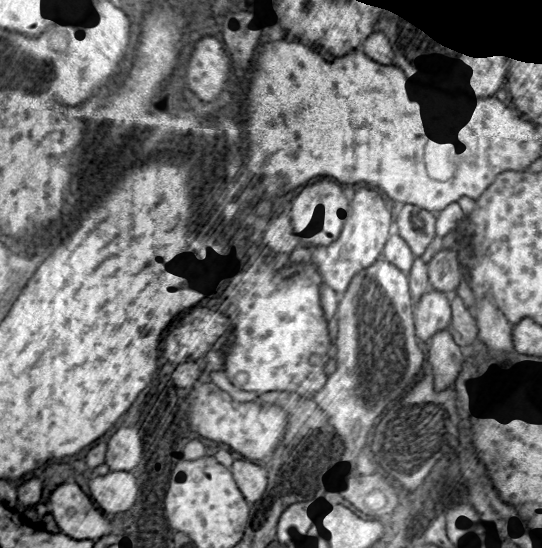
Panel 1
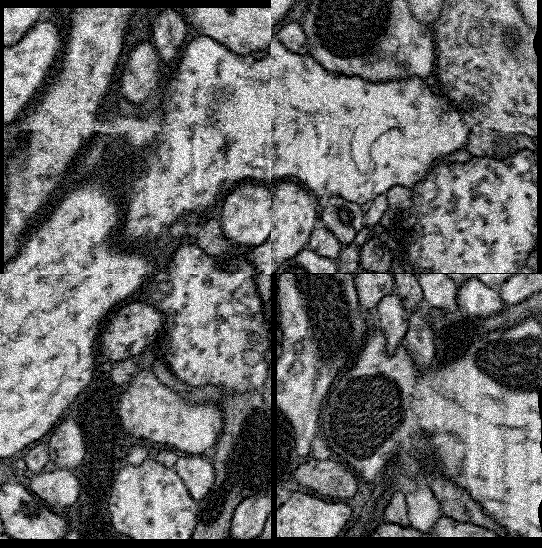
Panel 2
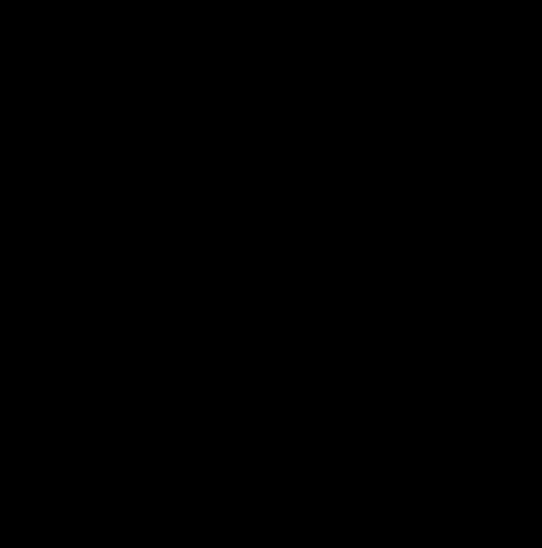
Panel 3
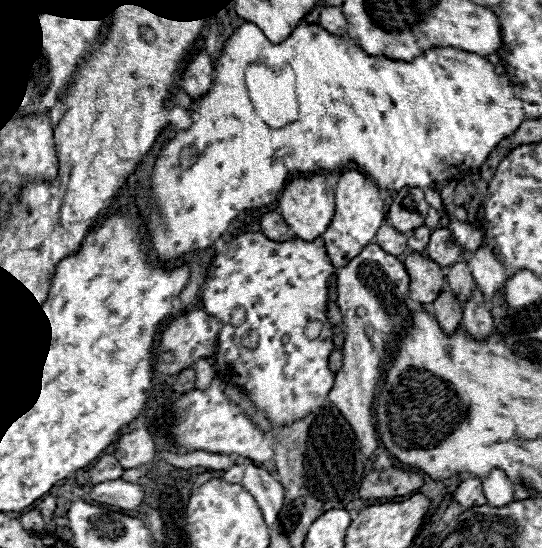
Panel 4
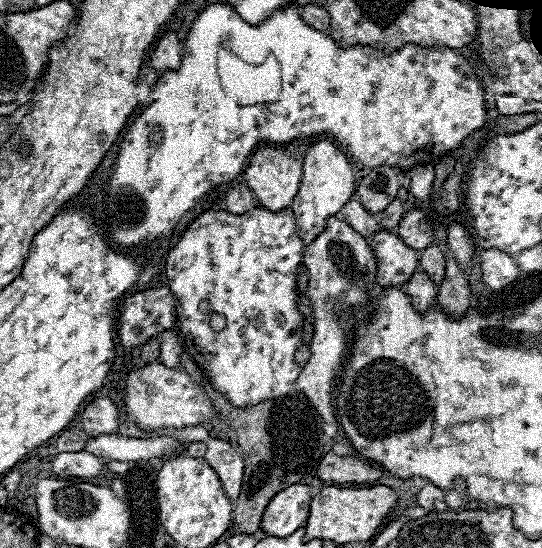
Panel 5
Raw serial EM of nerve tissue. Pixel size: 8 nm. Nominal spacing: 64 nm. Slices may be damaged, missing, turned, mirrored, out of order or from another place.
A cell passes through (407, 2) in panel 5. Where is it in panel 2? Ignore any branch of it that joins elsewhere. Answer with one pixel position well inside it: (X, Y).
(362, 27)

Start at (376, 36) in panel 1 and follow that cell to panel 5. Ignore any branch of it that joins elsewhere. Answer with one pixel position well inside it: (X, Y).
(316, 17)

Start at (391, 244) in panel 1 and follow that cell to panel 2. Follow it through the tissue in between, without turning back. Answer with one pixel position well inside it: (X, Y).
(321, 241)

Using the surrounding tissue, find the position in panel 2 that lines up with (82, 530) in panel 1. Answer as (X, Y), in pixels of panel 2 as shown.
(28, 530)

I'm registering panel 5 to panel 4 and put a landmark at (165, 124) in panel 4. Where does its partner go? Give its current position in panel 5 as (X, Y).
(134, 103)

